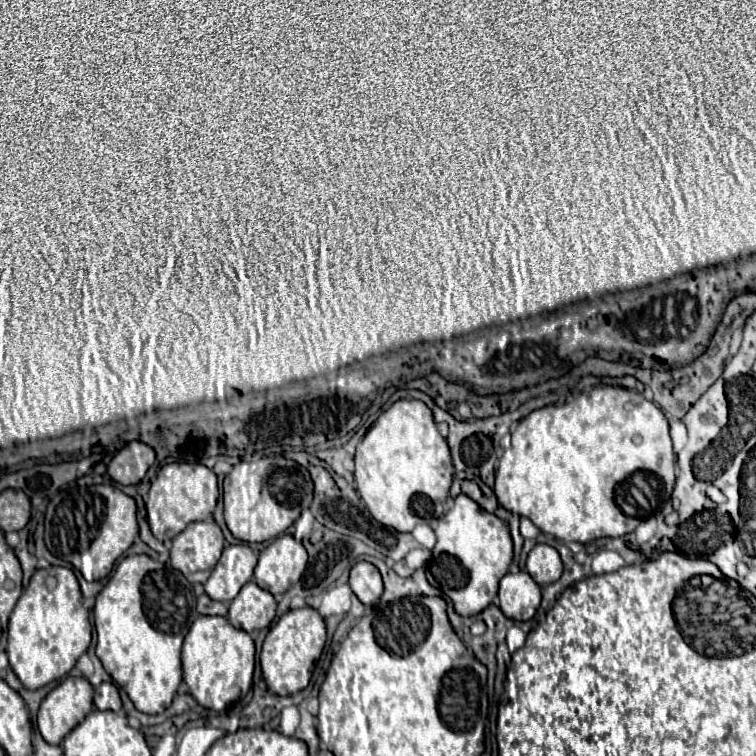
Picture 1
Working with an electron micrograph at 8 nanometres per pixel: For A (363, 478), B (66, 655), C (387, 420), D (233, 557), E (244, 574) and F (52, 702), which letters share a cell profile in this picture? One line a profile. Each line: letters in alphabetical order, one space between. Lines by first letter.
A C
B
D E
F

